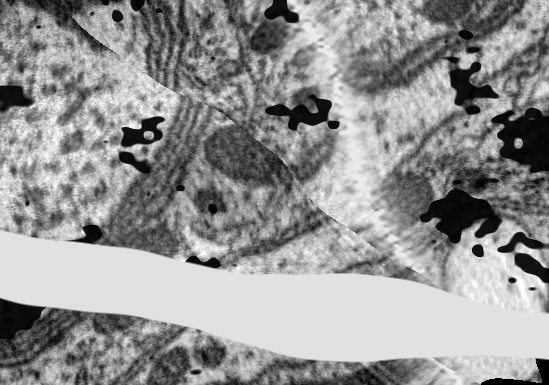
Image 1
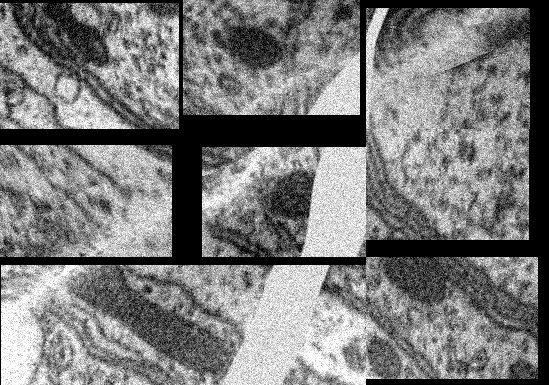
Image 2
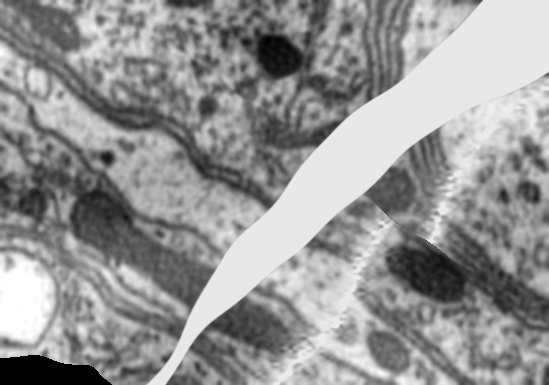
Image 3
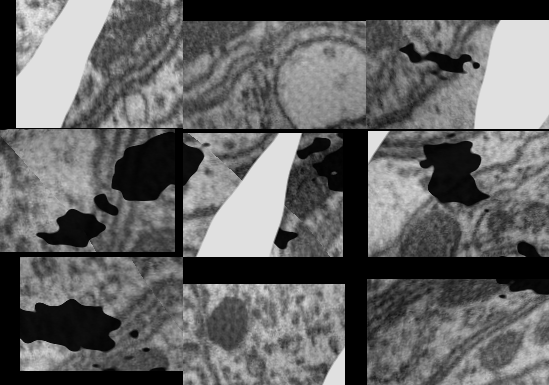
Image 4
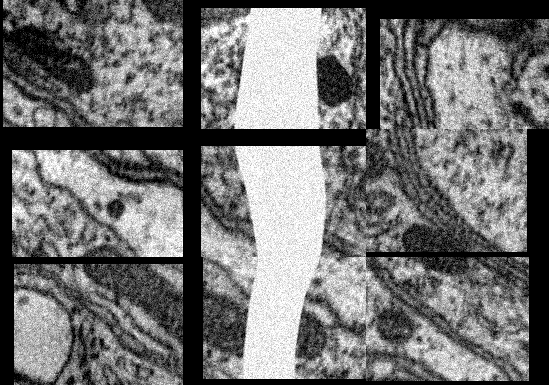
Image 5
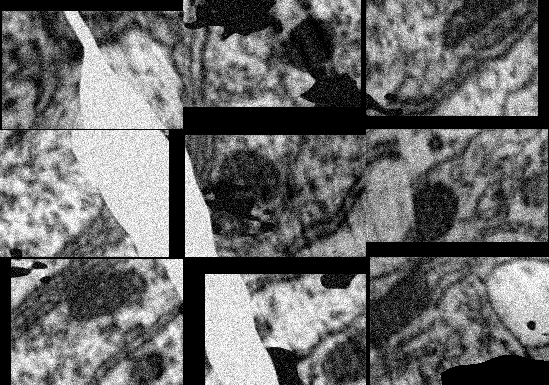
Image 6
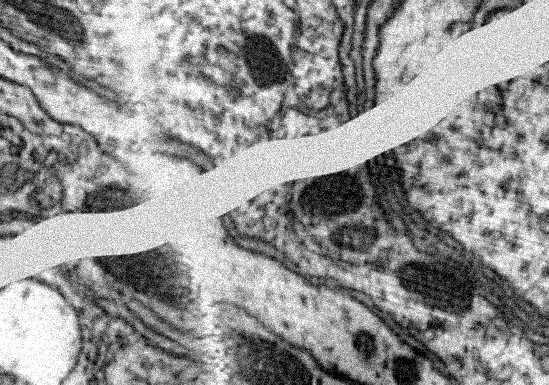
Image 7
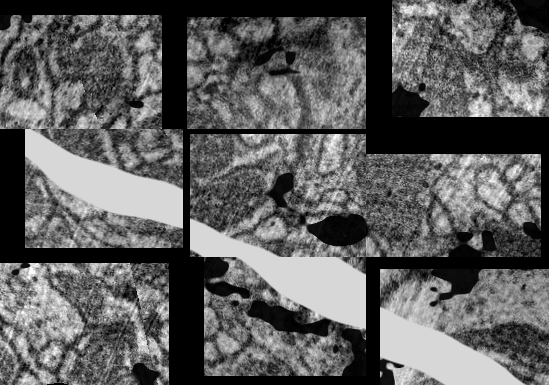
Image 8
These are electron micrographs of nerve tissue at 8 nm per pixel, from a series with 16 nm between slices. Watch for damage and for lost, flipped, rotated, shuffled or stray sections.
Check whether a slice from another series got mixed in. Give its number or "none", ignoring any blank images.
8

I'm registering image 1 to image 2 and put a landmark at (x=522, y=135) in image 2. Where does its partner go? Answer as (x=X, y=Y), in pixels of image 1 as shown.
(x=14, y=134)

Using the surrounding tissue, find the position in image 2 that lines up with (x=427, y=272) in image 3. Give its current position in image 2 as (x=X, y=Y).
(x=416, y=274)

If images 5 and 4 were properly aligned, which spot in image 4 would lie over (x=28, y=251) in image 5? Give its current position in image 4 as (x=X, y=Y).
(x=509, y=218)

